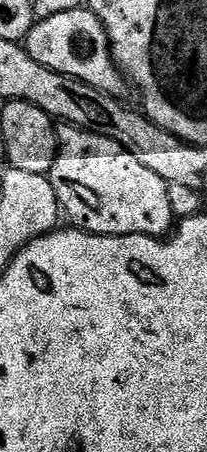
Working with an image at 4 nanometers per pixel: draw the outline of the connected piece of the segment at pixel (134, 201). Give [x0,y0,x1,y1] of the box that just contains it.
[48,125,175,237]

